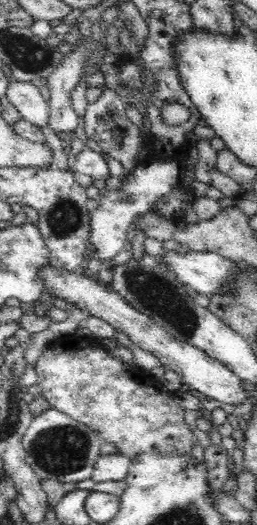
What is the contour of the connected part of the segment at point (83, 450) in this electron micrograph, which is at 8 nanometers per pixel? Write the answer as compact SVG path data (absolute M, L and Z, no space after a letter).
M49 409L34 417L30 427L22 437L25 459L30 468L41 480L52 479L60 482L82 482L93 475L96 458L100 456L102 437L97 431L90 430L69 415Z

